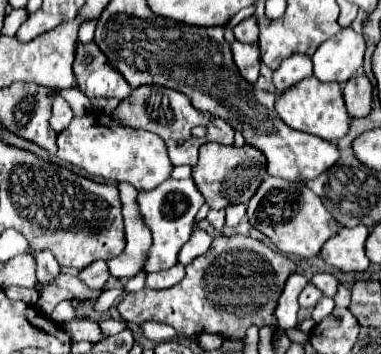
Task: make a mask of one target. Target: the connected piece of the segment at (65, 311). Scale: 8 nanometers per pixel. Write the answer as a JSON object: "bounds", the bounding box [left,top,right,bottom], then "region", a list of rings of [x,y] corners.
{"bounds":[51,300,75,323],"region":[[[63,300],[61,303],[59,303],[59,312],[53,313],[52,313],[53,316],[51,317],[54,319],[53,321],[58,323],[70,321],[75,317],[75,311],[71,306],[70,300]]]}

